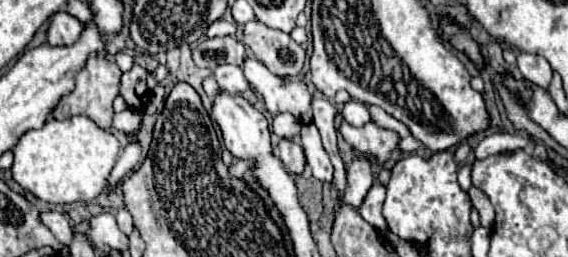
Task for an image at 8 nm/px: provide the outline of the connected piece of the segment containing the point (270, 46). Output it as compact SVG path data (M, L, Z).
M249 21L243 27L243 43L277 77L295 77L303 69L305 51L289 33L269 29L259 21Z

